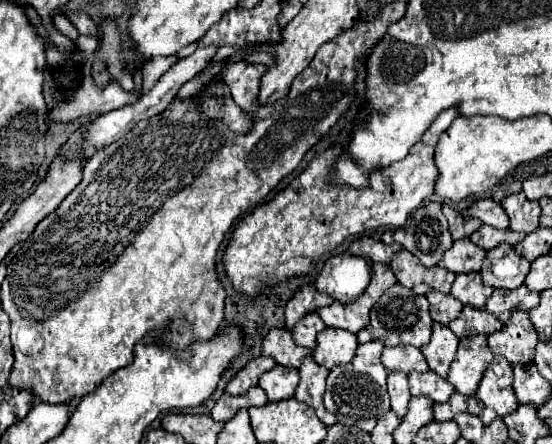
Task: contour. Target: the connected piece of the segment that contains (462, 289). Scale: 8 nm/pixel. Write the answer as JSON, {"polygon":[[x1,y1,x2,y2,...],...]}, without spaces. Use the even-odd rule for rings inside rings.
{"polygon":[[460,273,452,285,452,297,462,301,464,305,472,305,476,309,484,309,486,299,492,295,492,287,484,285,478,273]]}

